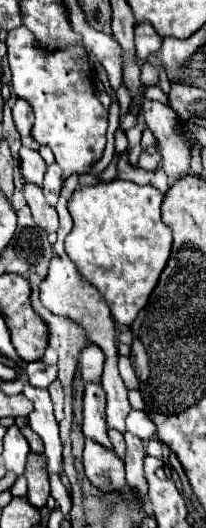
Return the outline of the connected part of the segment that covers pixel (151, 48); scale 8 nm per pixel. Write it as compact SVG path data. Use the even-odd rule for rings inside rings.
M137 23L135 25L135 49L139 59L147 59L151 53L157 53L161 49L161 37L153 29L151 23Z

